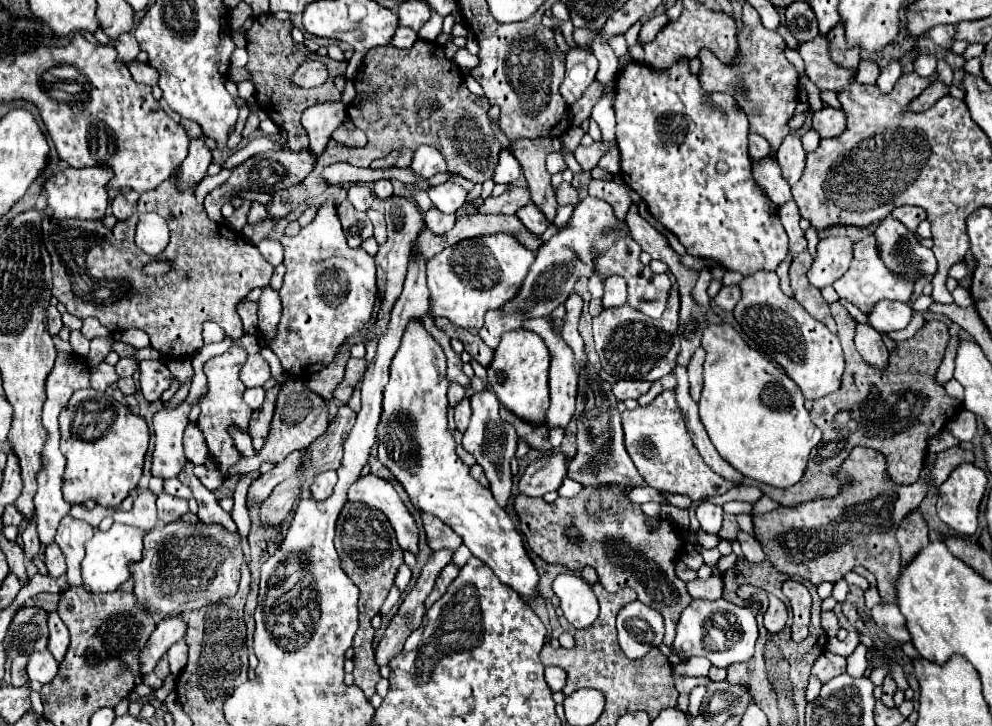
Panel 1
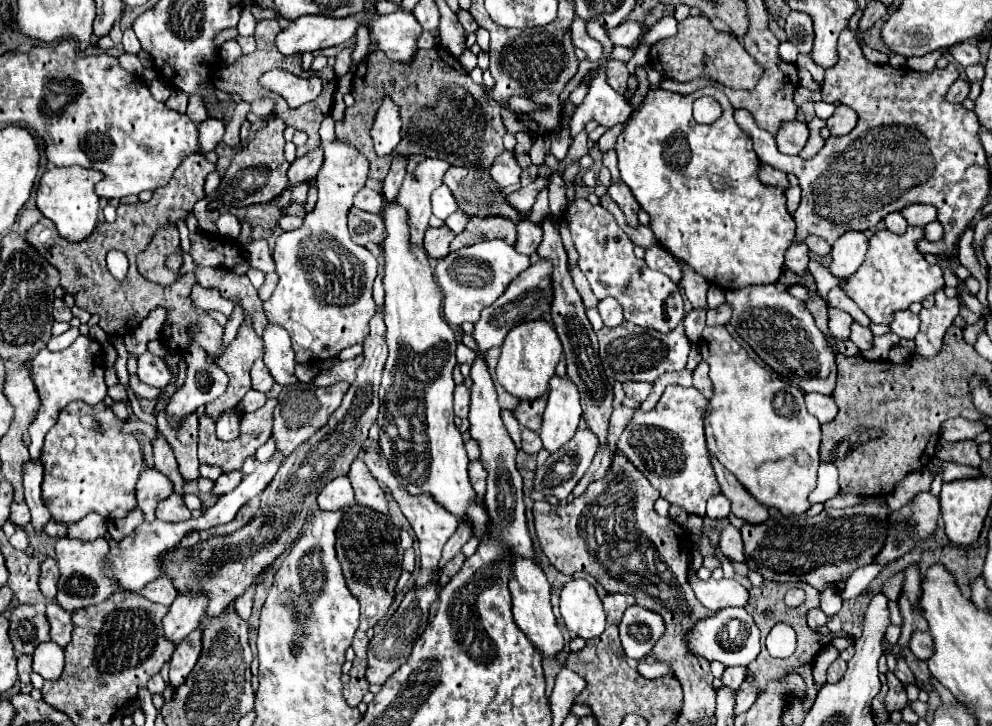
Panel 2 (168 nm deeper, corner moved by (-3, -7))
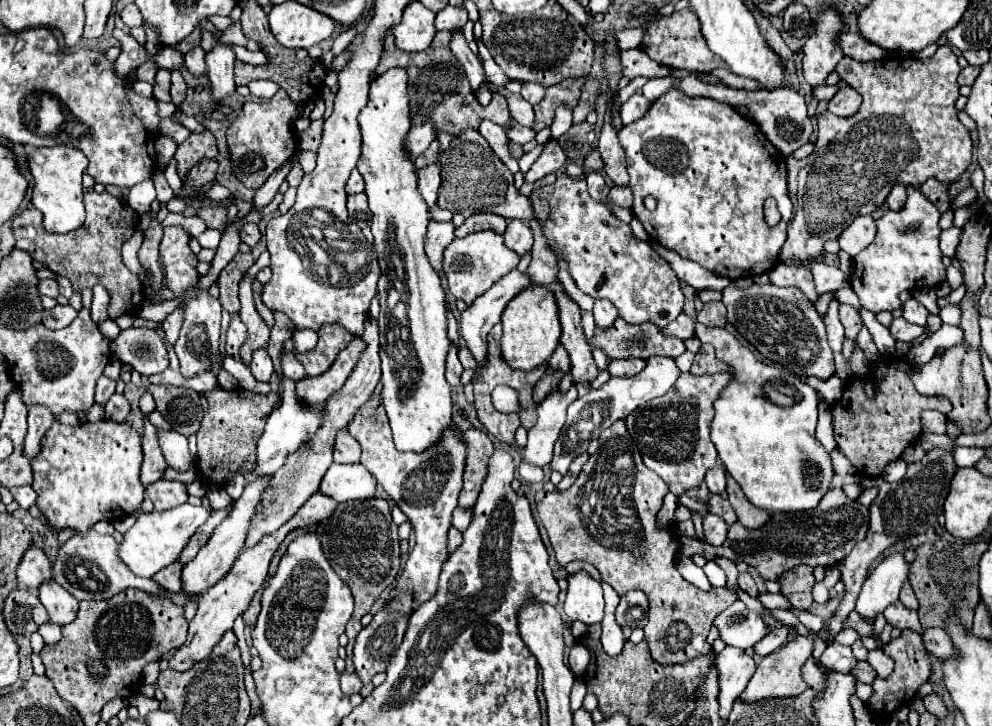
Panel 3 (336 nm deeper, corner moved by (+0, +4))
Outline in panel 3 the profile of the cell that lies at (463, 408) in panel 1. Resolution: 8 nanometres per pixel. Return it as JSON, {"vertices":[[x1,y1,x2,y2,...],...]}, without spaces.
{"vertices":[[451,347,447,355,447,381,451,387,455,389,461,387,461,373,463,373,463,365,457,359,457,347]]}

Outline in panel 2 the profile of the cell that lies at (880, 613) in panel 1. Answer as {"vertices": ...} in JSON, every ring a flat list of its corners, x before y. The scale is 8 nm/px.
{"vertices":[[914,632,912,640,910,640,910,650,914,652,916,658,928,660,934,654,934,644,932,644,930,632]]}

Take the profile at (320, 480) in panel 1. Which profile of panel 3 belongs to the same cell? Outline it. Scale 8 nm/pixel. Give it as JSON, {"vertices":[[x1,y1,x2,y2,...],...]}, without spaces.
{"vertices":[[333,463,325,473,319,491,333,501,343,503,351,499,369,499,375,495,377,481,363,465,339,465]]}

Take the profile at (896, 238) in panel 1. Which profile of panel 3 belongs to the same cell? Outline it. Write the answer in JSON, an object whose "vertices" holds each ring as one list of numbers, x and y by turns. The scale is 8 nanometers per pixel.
{"vertices":[[895,185,891,195,887,197,887,205,891,211,897,211,897,209,903,209,905,205,905,185]]}

